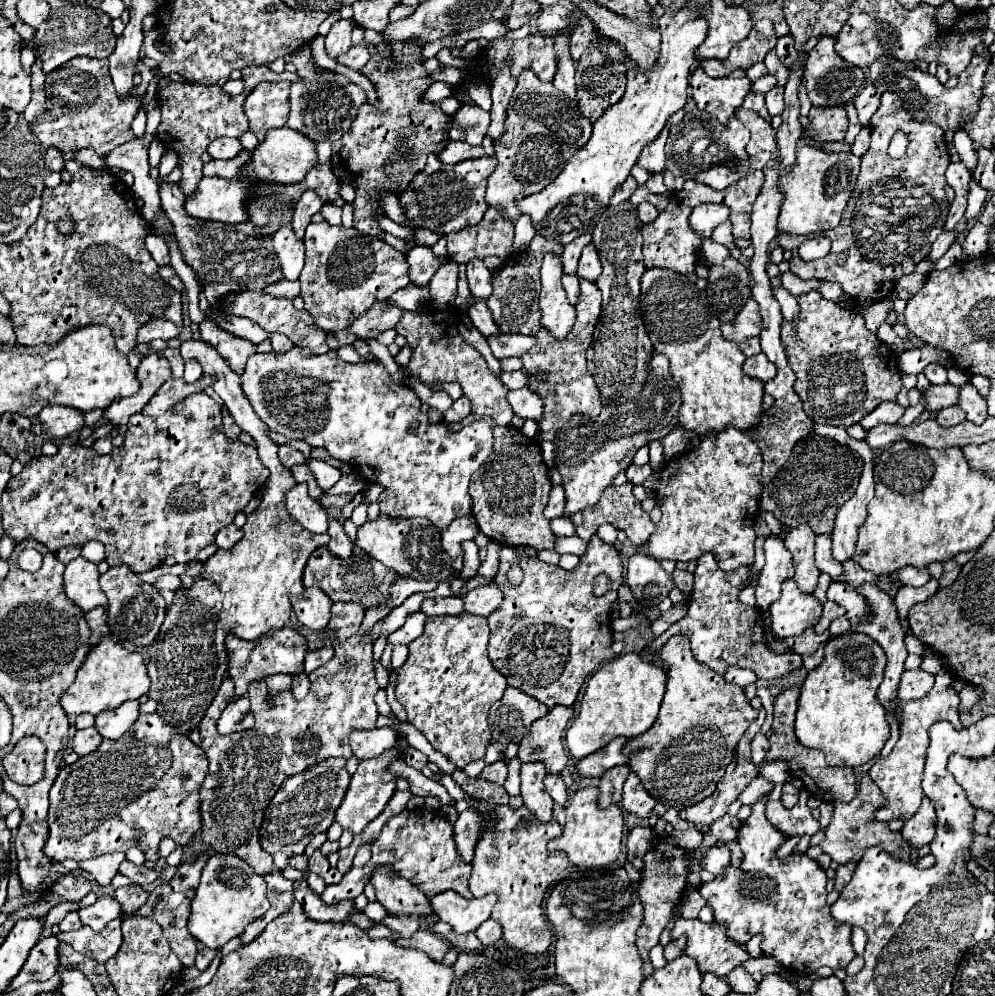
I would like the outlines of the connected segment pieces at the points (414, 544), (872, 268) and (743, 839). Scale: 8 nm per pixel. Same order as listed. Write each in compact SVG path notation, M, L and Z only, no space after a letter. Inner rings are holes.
M379 514L375 520L365 522L363 526L357 528L355 546L359 546L369 556L383 562L387 568L391 568L399 574L413 576L417 580L447 582L447 580L460 577L467 581L475 577L475 572L480 565L478 546L473 540L469 540L469 542L463 542L463 568L461 572L453 571L449 556L441 548L439 530L435 530L435 526L431 526L431 522L427 522L423 518L383 518L383 514Z
M895 92L881 94L881 104L871 118L869 130L871 146L861 158L857 188L853 190L843 210L839 226L825 234L831 240L831 254L847 252L845 266L837 266L835 256L817 262L805 262L797 256L797 248L807 238L777 234L779 246L793 252L793 260L789 264L795 276L803 280L835 280L841 284L845 294L863 306L889 296L889 292L895 288L895 282L903 274L911 274L915 270L915 264L929 254L931 244L943 232L949 212L949 202L943 190L947 184L945 168L949 164L949 150L943 138L943 130L929 122L911 120ZM899 128L903 128L903 132L909 136L909 148L905 158L893 160L887 154L887 146Z
M769 794L751 804L751 816L741 822L737 842L743 850L741 866L729 866L725 874L715 876L712 882L699 886L701 896L715 912L717 922L727 922L727 936L737 944L745 944L751 936L761 934L763 954L775 956L785 968L801 974L811 974L821 966L833 970L845 968L853 956L851 930L843 922L831 918L825 902L825 870L807 854L791 854L789 858L777 858L777 848L787 840L765 816L765 804Z

